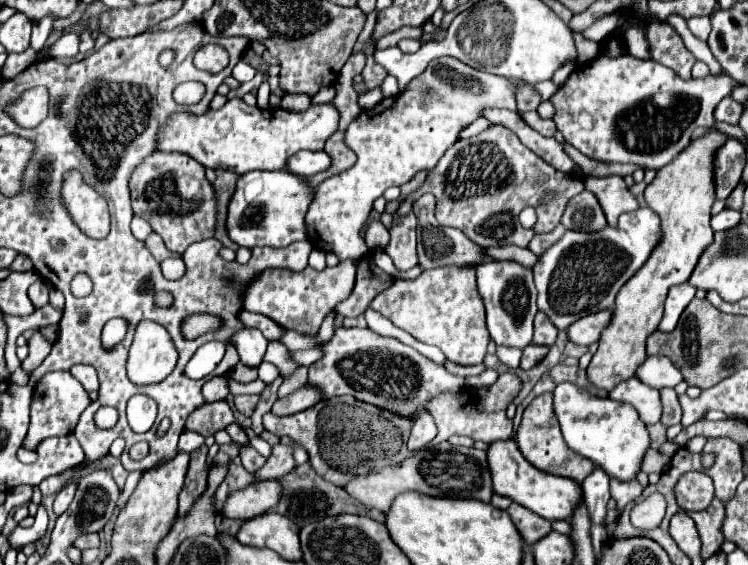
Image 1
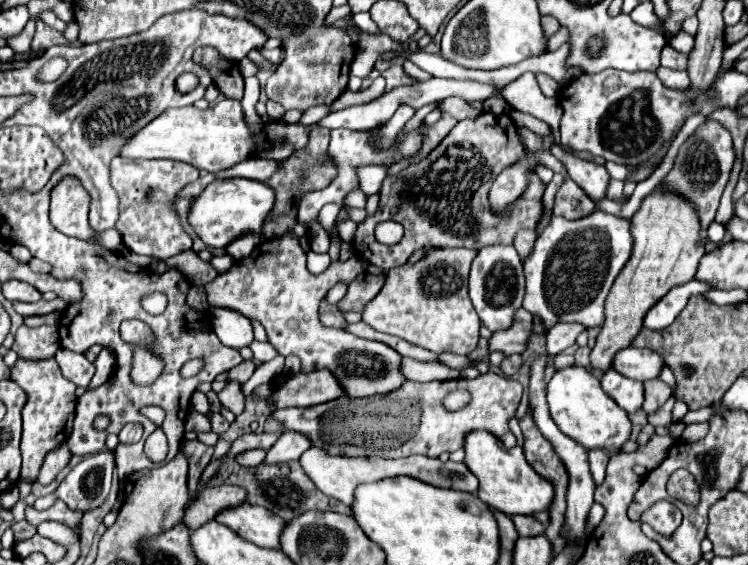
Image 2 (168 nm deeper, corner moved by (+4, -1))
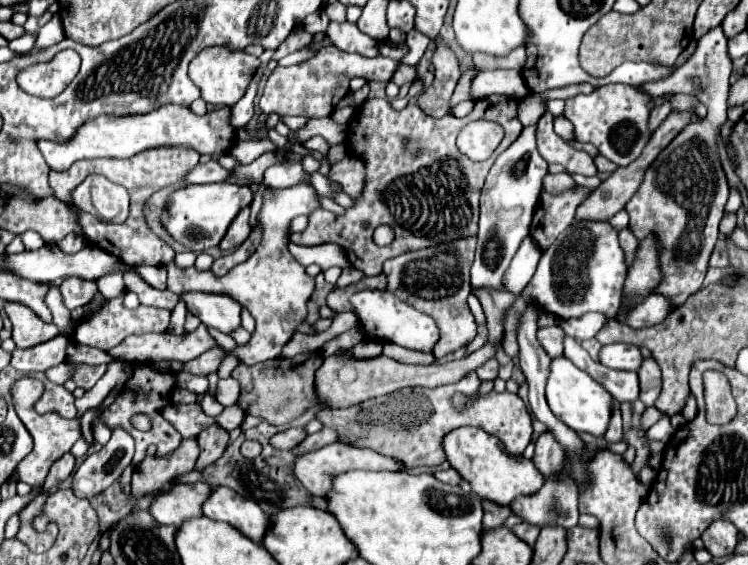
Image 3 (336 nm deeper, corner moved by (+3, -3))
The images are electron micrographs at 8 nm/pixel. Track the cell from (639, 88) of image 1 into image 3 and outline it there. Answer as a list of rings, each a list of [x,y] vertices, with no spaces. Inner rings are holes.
[[[611,83],[611,85],[597,87],[589,95],[575,95],[567,99],[565,117],[575,127],[575,141],[595,145],[603,157],[623,167],[635,161],[651,139],[651,131],[649,131],[651,101],[653,97],[641,91],[641,87]]]

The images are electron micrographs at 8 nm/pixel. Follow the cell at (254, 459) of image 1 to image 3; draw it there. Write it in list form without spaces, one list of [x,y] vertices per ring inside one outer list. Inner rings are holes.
[[[245,441],[245,443],[241,445],[241,455],[243,455],[245,459],[255,459],[255,457],[259,457],[259,455],[261,455],[261,443],[257,443],[257,441]]]

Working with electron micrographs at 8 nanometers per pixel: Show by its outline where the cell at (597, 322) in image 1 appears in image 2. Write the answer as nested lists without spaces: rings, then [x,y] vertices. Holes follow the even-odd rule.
[[[556,323],[548,329],[546,333],[546,351],[550,357],[556,357],[570,345],[574,345],[576,337],[584,331],[582,325],[578,323]]]

